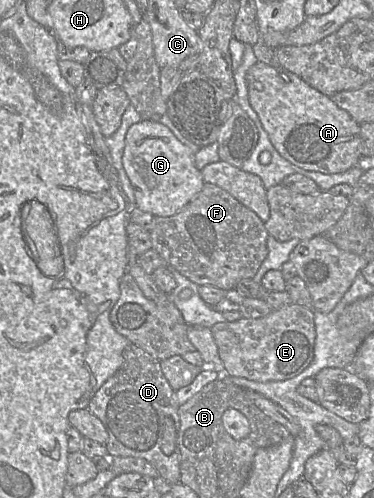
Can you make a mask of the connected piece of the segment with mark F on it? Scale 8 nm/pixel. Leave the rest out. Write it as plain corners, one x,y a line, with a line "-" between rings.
205,183
201,191
179,212
169,217
154,216
150,230
152,248
168,264
197,285
212,285
225,291
243,279
252,279
268,254
269,236
258,215
217,185

